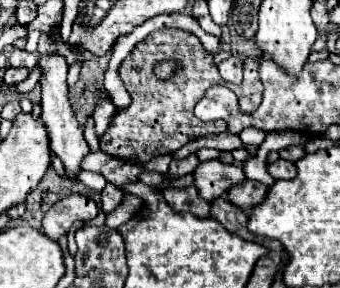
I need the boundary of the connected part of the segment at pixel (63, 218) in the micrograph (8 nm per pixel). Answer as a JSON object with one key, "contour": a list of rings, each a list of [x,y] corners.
{"contour":[[[71,194],[59,202],[55,202],[45,218],[43,218],[43,232],[53,238],[59,240],[63,234],[67,234],[71,230],[71,226],[79,220],[93,220],[99,214],[97,204],[81,194]]]}

